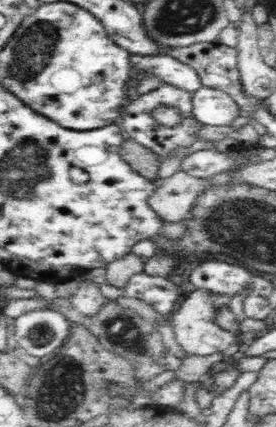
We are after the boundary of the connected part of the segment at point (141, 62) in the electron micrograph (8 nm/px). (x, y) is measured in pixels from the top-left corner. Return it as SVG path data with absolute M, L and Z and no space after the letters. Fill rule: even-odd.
M130 54L129 57L132 68L141 70L145 75L151 73L173 87L194 92L202 86L201 79L193 67L169 55Z

